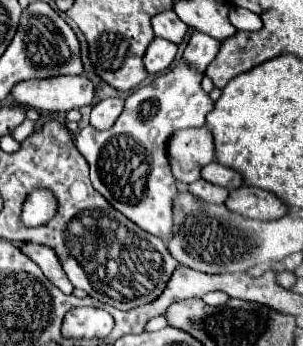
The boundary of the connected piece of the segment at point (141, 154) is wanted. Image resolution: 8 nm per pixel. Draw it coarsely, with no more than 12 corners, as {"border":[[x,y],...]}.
{"border":[[180,61],[76,147],[94,189],[172,239],[166,145],[214,101]]}

